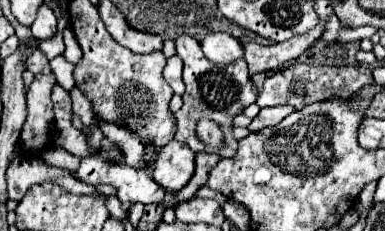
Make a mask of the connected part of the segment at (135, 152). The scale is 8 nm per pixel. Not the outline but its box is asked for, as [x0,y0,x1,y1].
[98,121,144,167]

